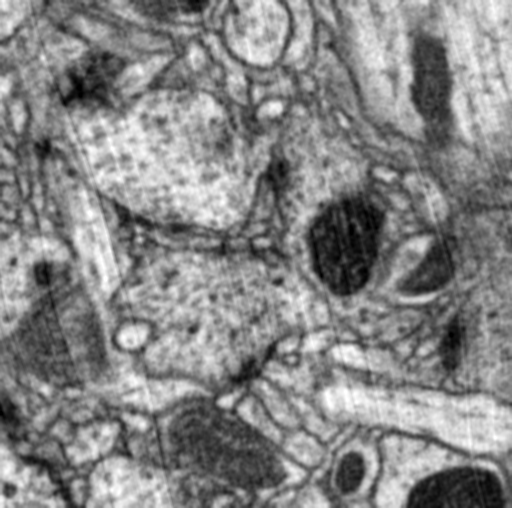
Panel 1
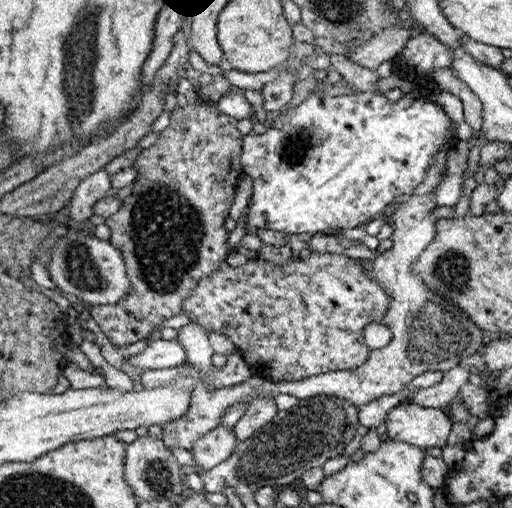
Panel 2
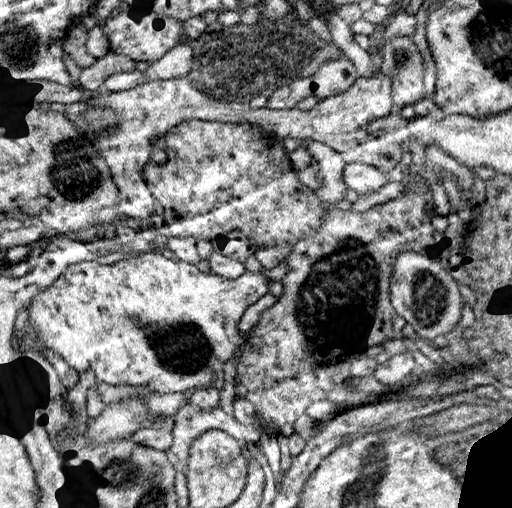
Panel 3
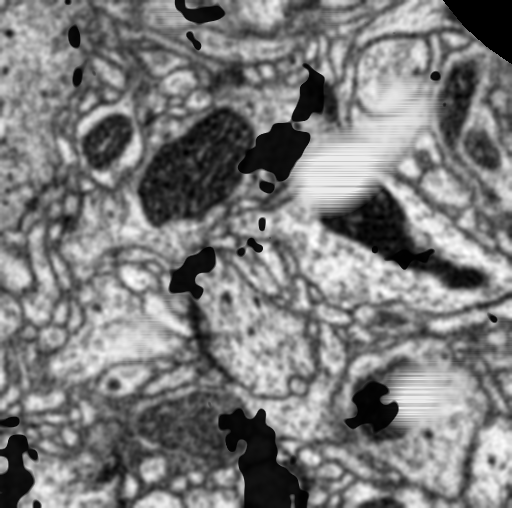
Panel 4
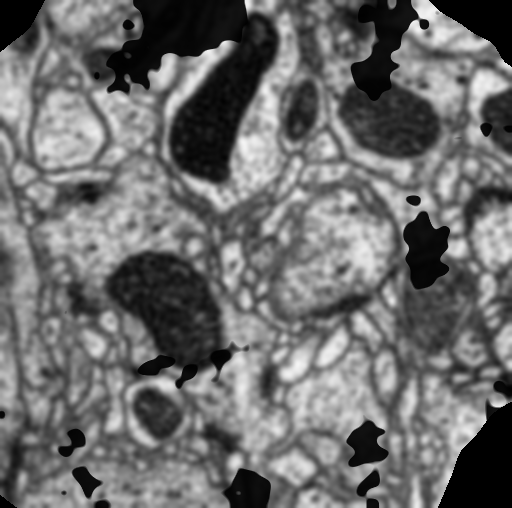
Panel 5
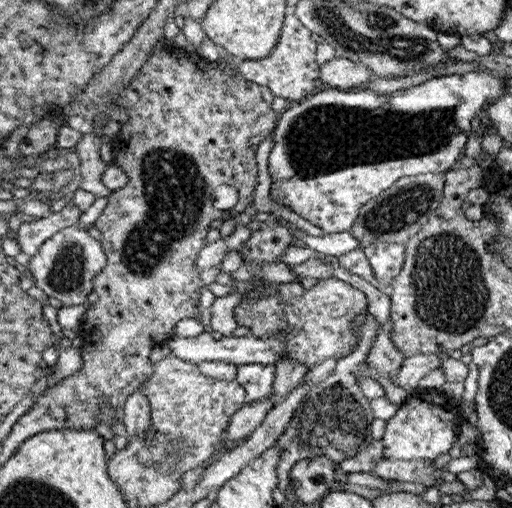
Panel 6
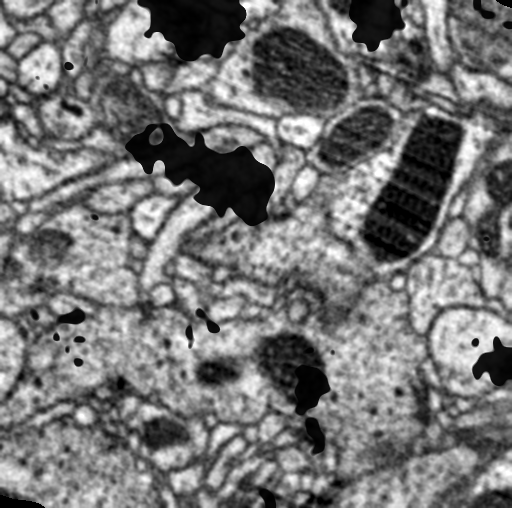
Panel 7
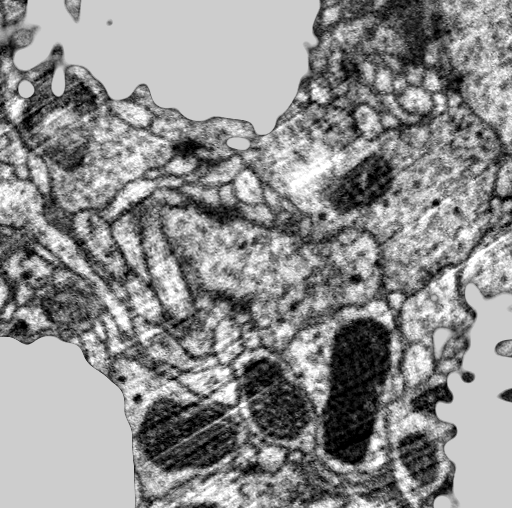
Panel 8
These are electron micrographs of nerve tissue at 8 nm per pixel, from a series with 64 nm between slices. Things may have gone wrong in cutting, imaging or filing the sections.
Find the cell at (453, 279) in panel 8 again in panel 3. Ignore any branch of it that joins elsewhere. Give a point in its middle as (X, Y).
(190, 421)

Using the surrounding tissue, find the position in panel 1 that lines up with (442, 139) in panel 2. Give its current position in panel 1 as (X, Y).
(56, 143)

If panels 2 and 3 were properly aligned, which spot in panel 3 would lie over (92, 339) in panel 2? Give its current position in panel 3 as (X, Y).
(437, 218)

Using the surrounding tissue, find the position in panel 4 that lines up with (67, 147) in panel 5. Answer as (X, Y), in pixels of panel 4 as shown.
(377, 73)

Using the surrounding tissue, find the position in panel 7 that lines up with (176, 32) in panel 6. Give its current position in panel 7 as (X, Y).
(439, 408)

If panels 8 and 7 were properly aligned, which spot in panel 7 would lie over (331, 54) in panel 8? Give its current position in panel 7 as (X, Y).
(214, 470)

